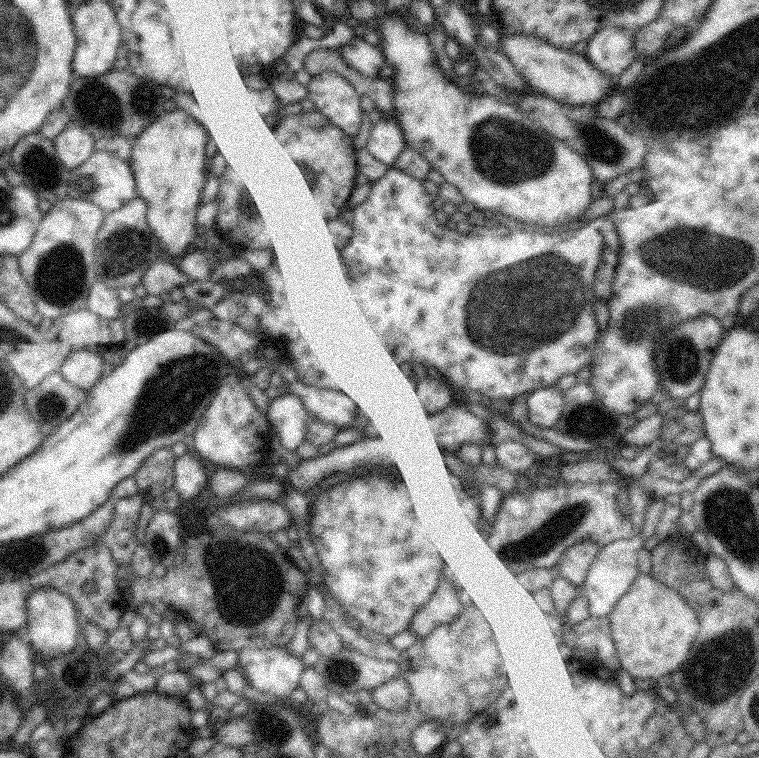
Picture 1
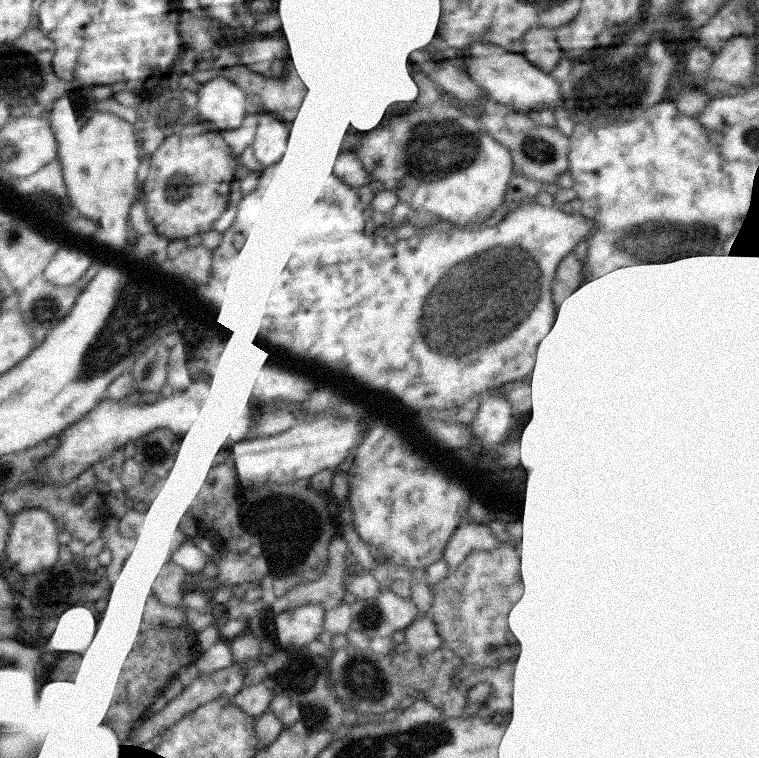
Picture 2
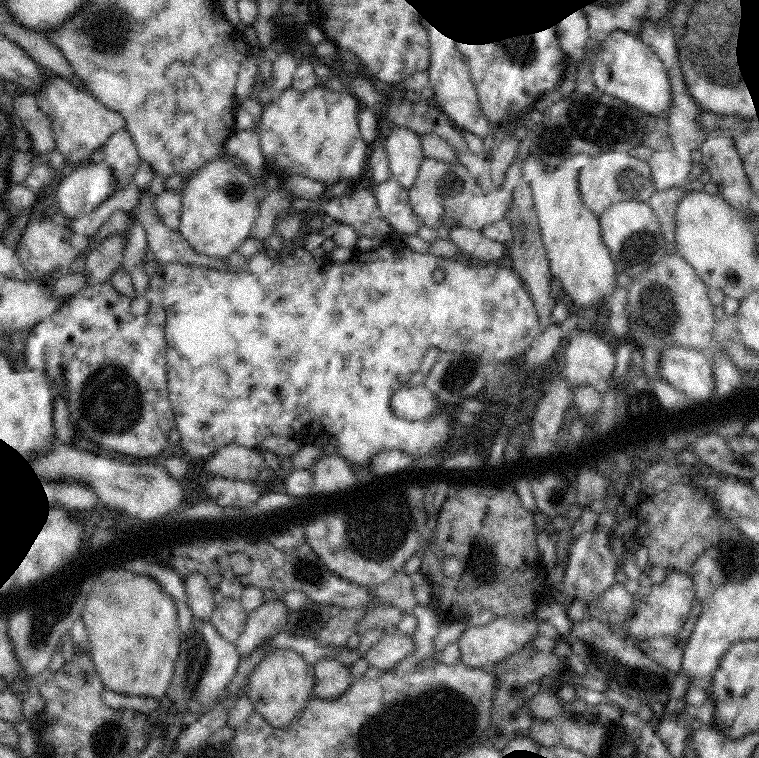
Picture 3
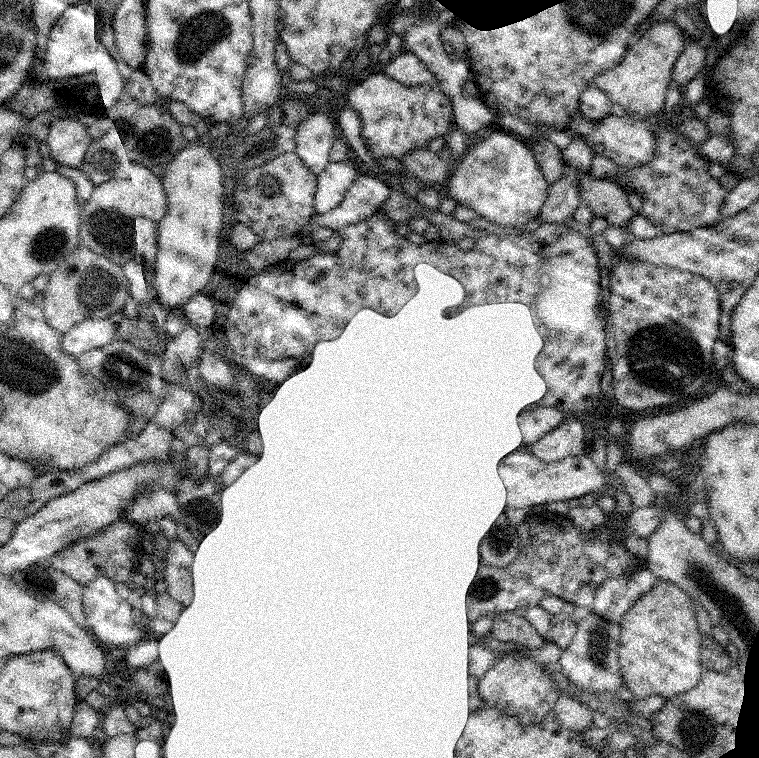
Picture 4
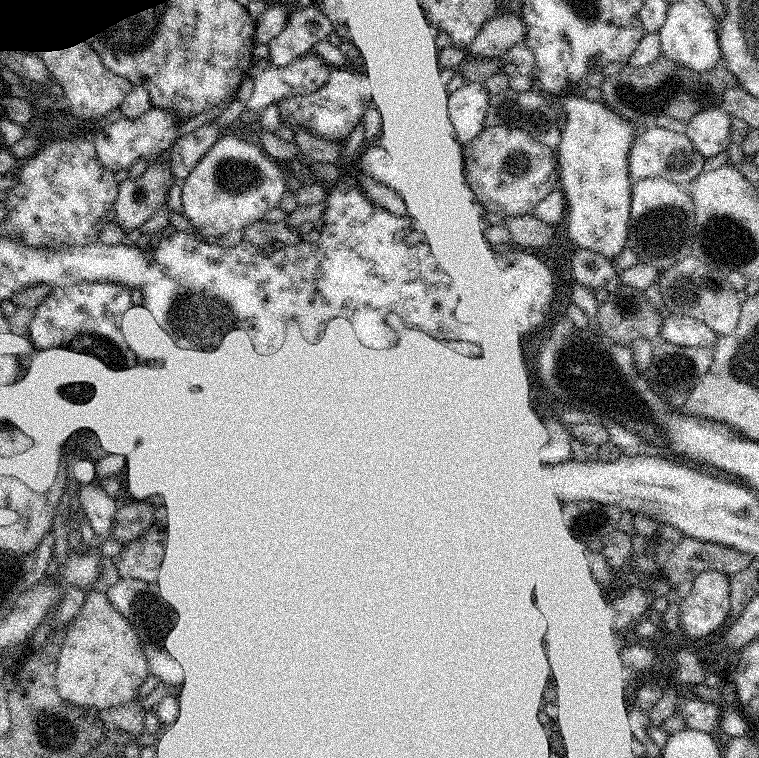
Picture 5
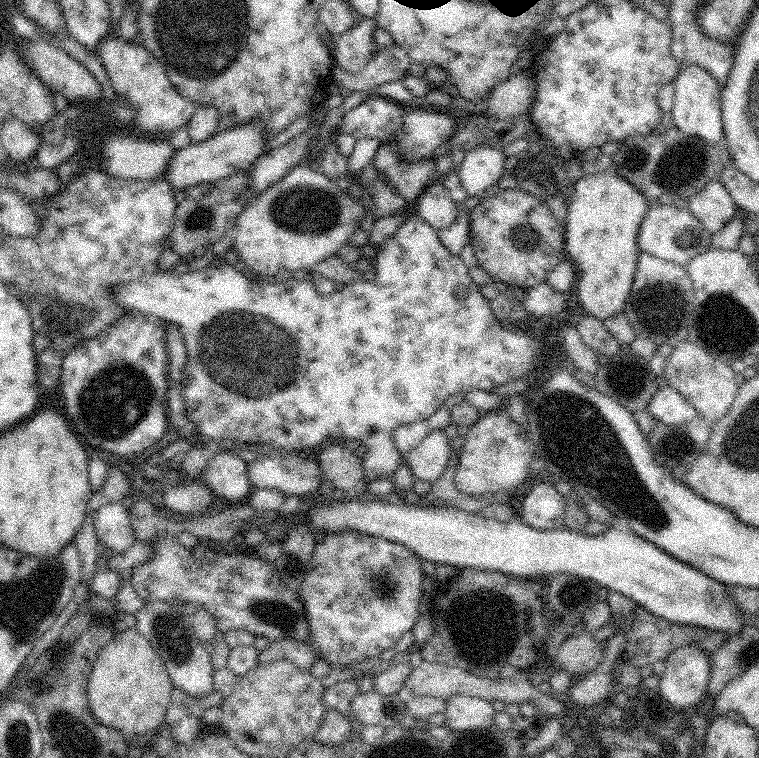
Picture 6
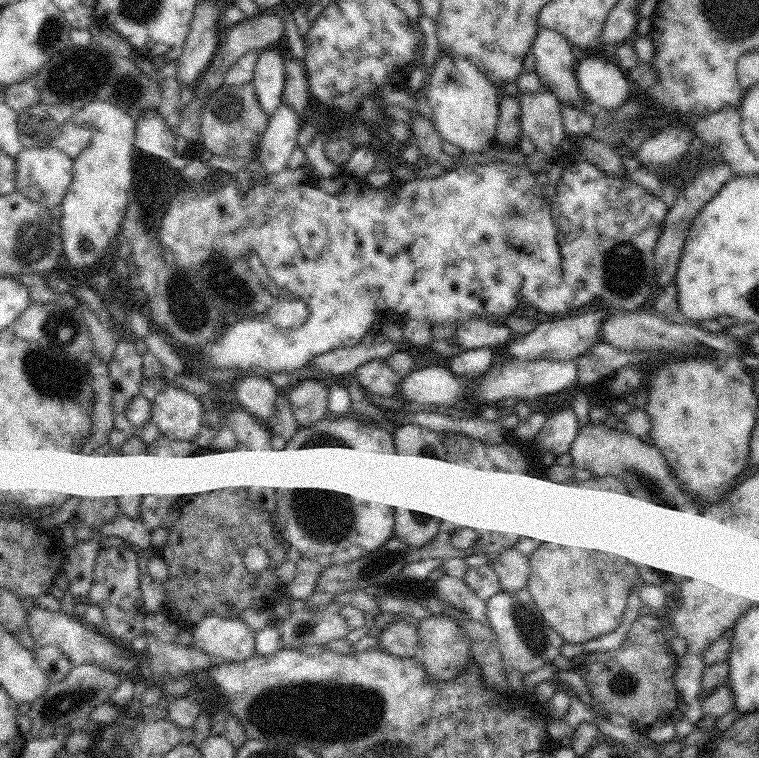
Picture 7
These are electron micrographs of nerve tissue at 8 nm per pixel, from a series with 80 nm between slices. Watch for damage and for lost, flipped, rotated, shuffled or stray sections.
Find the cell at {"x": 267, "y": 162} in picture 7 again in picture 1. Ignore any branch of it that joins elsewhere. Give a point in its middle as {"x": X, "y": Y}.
{"x": 387, "y": 140}

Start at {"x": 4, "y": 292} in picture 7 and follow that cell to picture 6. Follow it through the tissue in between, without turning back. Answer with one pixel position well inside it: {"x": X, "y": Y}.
{"x": 668, "y": 406}

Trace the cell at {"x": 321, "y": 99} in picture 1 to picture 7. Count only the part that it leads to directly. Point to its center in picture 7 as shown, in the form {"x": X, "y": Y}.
{"x": 268, "y": 76}

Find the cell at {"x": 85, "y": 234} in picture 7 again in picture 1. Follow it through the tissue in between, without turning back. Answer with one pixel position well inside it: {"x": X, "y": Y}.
{"x": 169, "y": 157}

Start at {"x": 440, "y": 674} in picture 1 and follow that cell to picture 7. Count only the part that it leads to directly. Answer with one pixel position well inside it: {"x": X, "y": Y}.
{"x": 444, "y": 646}

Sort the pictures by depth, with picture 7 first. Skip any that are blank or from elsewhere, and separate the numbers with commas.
7, 3, 4, 5, 6, 2, 1

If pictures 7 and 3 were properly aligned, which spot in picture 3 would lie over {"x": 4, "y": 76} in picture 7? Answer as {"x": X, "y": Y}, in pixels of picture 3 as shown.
{"x": 667, "y": 116}

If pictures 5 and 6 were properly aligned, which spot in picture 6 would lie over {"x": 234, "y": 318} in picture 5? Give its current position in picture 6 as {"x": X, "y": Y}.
{"x": 285, "y": 350}

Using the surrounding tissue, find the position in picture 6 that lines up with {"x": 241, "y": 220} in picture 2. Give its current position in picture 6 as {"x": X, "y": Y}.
{"x": 459, "y": 279}

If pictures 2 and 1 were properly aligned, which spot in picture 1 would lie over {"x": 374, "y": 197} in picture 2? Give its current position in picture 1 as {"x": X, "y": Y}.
{"x": 448, "y": 187}

